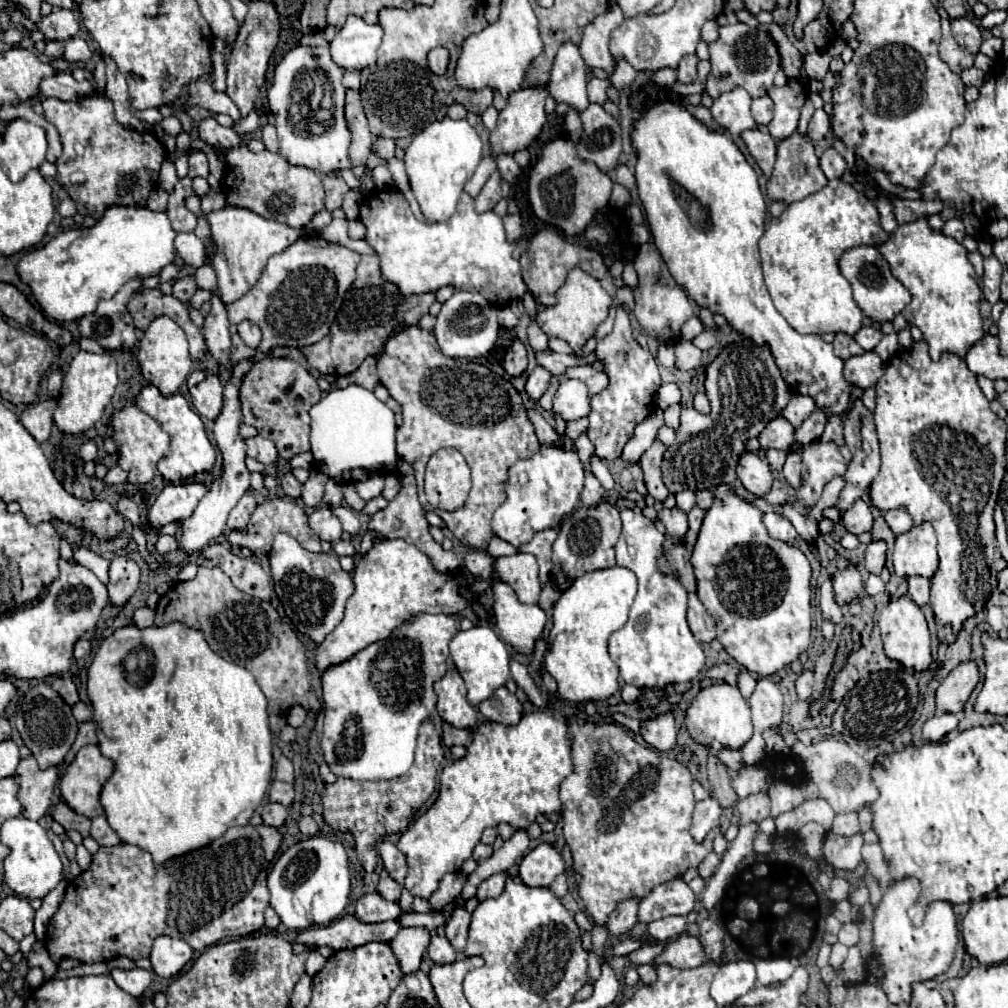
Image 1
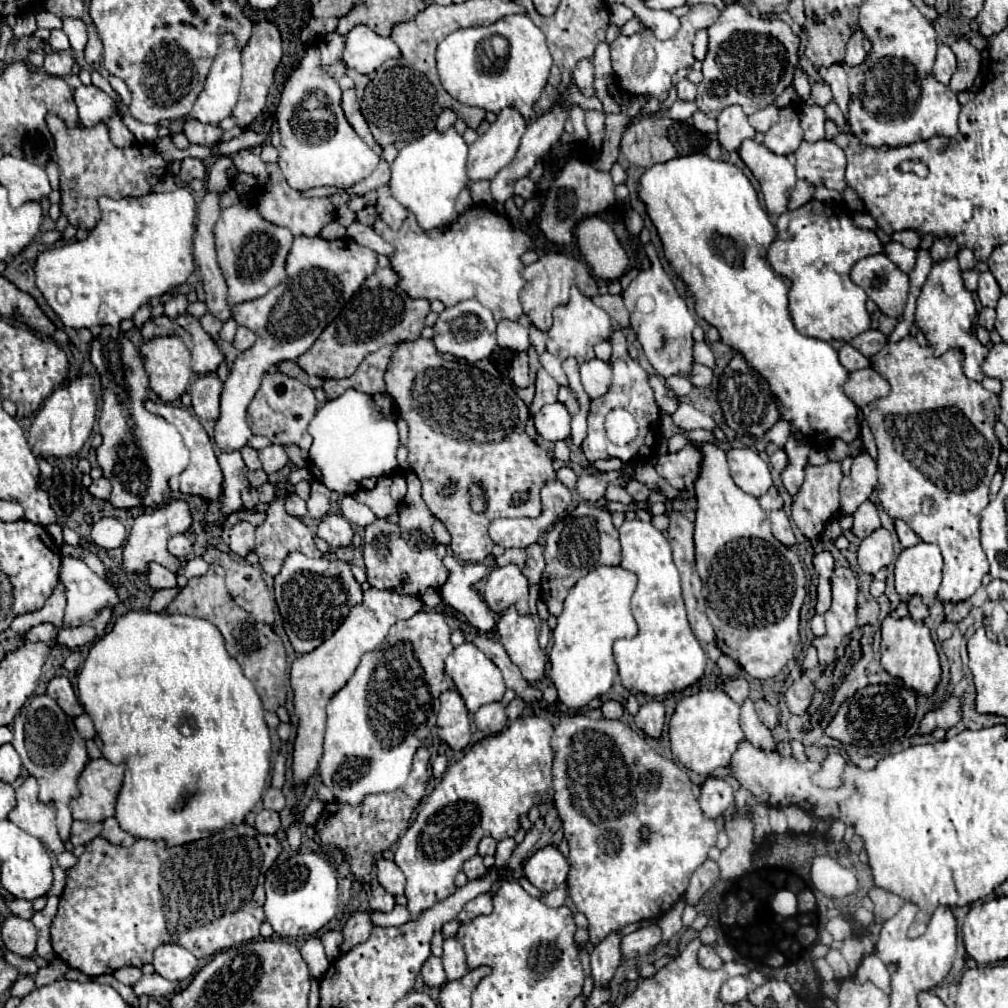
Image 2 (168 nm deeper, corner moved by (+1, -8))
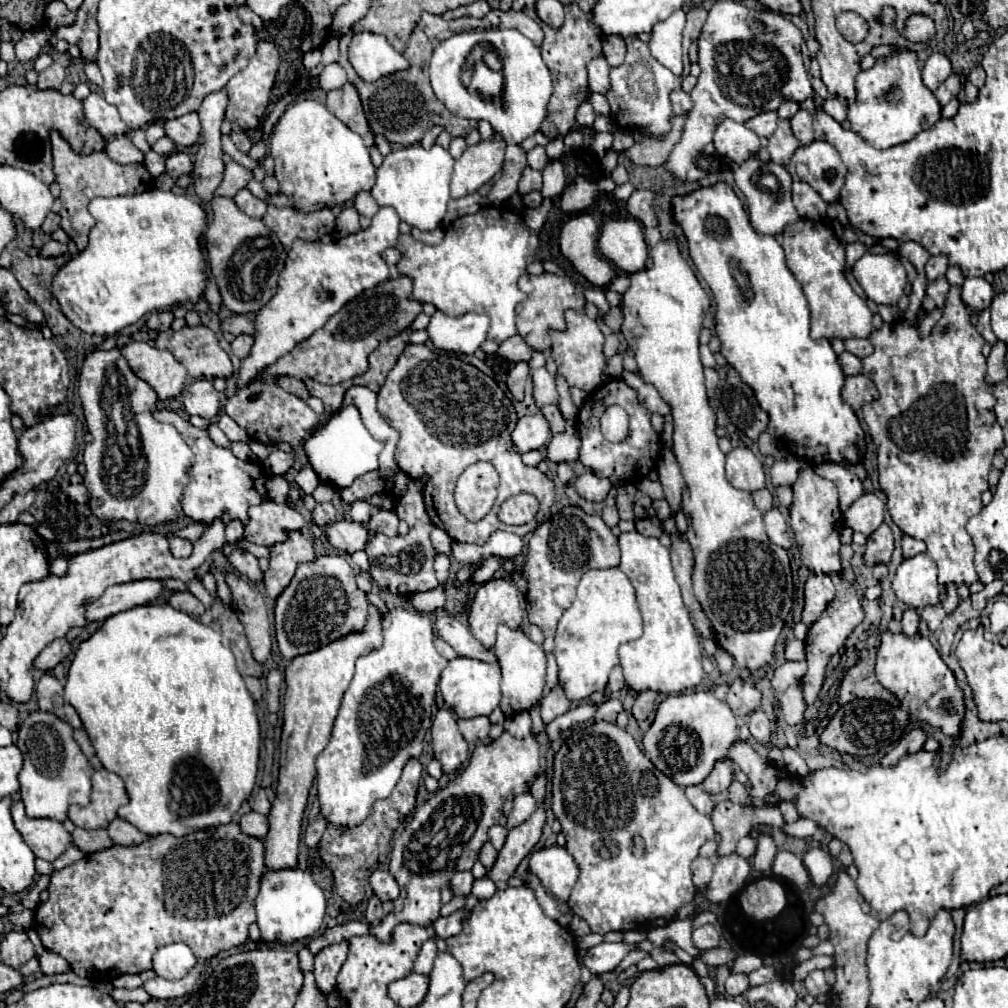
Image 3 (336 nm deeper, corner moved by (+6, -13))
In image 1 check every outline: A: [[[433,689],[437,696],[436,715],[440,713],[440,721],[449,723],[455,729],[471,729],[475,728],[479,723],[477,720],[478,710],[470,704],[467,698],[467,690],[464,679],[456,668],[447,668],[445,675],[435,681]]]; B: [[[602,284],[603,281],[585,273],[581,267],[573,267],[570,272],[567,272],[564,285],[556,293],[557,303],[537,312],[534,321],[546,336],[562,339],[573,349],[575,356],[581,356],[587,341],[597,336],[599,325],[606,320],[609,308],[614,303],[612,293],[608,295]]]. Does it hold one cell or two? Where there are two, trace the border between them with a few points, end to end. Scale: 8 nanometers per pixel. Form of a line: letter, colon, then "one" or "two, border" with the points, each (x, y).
A: one
B: one

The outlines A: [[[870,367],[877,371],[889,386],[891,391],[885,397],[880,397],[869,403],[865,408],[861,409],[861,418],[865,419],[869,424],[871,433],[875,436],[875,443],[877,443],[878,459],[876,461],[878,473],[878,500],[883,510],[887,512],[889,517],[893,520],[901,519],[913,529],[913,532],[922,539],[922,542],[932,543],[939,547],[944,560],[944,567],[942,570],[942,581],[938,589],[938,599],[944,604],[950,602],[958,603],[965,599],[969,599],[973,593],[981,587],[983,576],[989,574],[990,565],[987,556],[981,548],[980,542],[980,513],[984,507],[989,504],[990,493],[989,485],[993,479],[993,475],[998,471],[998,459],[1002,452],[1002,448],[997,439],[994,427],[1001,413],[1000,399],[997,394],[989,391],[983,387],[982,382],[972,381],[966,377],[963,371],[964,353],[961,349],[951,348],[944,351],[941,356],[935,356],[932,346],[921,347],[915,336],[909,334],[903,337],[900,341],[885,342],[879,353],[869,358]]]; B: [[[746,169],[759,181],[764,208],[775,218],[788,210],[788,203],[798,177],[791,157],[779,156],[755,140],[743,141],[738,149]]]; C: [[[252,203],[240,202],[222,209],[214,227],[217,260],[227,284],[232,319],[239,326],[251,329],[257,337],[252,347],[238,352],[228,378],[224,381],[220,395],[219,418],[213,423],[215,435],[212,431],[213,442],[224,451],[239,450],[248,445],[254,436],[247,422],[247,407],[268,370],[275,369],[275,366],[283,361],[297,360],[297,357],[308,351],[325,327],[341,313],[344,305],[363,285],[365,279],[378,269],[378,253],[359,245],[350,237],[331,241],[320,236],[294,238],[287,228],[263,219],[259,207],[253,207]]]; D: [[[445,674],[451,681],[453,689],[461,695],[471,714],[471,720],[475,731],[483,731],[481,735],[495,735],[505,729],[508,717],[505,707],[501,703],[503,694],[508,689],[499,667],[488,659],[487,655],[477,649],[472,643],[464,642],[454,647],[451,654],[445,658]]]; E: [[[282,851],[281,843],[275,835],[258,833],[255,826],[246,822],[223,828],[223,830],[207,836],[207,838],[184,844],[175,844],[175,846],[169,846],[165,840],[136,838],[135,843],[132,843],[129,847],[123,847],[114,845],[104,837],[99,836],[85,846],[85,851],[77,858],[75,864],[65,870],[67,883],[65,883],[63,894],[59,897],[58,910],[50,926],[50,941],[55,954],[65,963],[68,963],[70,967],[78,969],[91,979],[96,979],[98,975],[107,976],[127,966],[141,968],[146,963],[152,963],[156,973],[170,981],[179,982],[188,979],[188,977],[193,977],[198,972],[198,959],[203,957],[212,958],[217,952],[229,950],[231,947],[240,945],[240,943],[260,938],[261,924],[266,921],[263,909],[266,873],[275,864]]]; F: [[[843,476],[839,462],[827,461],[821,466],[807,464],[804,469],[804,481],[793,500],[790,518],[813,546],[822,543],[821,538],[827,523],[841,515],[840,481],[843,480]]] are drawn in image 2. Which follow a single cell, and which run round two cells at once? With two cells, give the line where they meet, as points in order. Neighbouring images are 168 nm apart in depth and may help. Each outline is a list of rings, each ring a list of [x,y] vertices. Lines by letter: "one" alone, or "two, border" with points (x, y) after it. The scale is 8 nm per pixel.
A: one
B: one
C: two, border (294, 238), (285, 260), (285, 278), (261, 296), (230, 306)
D: two, border (500, 702), (483, 704), (471, 715)
E: two, border (197, 960), (184, 946), (168, 942), (161, 944), (153, 952), (152, 962)
F: one

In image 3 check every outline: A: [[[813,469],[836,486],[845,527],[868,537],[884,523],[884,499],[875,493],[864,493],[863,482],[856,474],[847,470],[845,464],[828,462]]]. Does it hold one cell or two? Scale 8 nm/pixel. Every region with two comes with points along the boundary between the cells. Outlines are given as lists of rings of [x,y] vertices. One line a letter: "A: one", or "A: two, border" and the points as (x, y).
A: two, border (865, 493), (862, 493), (845, 512)

